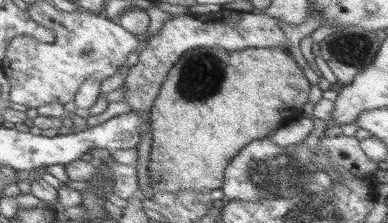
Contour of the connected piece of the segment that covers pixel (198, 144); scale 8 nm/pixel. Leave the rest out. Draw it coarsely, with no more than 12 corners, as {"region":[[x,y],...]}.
{"region":[[278,47],[182,55],[149,111],[155,191],[220,189],[304,117]]}

